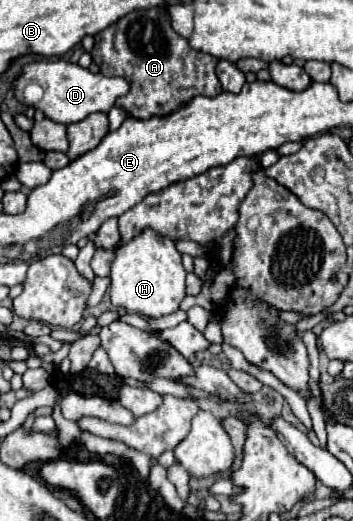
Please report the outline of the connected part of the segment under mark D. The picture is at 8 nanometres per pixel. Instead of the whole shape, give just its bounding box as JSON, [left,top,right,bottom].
[16,59,130,123]

